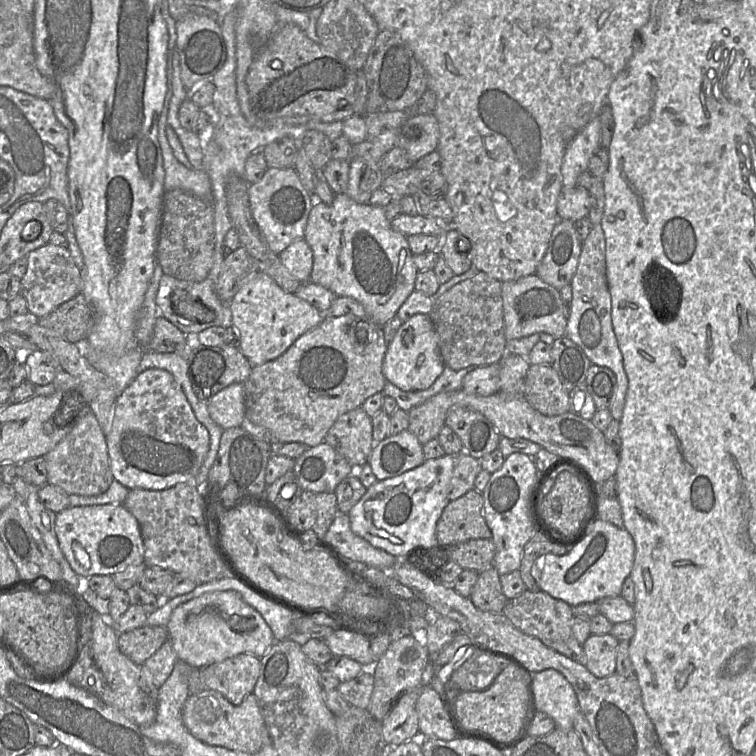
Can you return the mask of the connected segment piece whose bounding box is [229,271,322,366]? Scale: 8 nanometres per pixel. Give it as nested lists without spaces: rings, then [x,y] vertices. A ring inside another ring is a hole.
[[[257,271],[229,303],[230,322],[240,334],[240,351],[253,366],[285,353],[303,334],[322,321],[322,313],[295,293],[283,290],[270,276]]]

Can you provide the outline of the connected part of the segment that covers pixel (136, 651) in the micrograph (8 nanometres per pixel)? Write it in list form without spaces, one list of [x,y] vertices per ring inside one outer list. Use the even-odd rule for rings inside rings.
[[[144,625],[118,634],[119,648],[134,663],[142,665],[168,639],[165,626]]]

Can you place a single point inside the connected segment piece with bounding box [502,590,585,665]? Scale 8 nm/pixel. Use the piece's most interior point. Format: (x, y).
(535, 613)

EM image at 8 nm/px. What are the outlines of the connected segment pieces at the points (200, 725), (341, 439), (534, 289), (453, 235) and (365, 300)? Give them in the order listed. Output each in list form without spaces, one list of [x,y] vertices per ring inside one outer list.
[[[203,690],[189,695],[185,701],[182,720],[187,730],[200,741],[233,751],[256,753],[272,743],[261,708],[254,693],[240,704],[233,704],[216,690]]]
[[[359,407],[336,420],[325,442],[356,469],[369,462],[374,448],[372,433],[372,418]]]
[[[536,274],[517,281],[503,282],[501,290],[506,342],[541,332],[551,334],[555,338],[566,335],[569,314],[560,290],[545,283]]]
[[[454,227],[442,236],[439,254],[452,269],[454,275],[464,274],[471,268],[470,252],[471,242]]]
[[[347,193],[335,194],[334,200],[331,205],[327,205],[322,201],[317,200],[313,197],[313,206],[309,213],[308,221],[305,228],[304,238],[308,245],[310,246],[313,253],[313,267],[310,277],[310,281],[319,284],[326,289],[333,292],[336,296],[346,296],[357,300],[364,308],[368,320],[362,321],[373,321],[376,324],[382,326],[390,320],[392,317],[397,315],[397,312],[401,305],[406,301],[409,295],[415,290],[415,281],[418,273],[418,268],[416,267],[413,256],[411,252],[406,236],[395,231],[392,228],[391,222],[386,218],[384,209],[379,206],[367,204],[359,204],[352,200]]]

